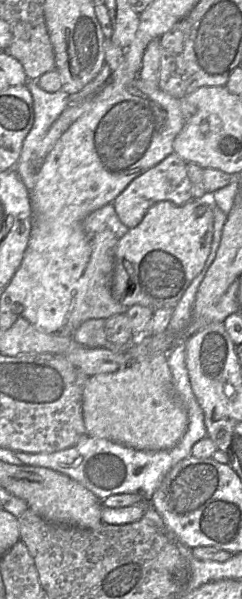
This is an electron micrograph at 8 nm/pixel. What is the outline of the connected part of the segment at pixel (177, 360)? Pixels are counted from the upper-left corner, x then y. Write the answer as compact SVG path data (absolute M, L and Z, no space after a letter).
M177 343L168 352L167 358L175 390L188 414L187 430L173 448L158 451L137 450L87 434L70 448L52 453L16 452L17 458L23 465L45 467L69 476L89 489L101 501L115 494L135 493L142 494L142 498L150 502L166 474L179 461L190 456L193 445L207 435L203 410L191 388L185 355L185 344Z

